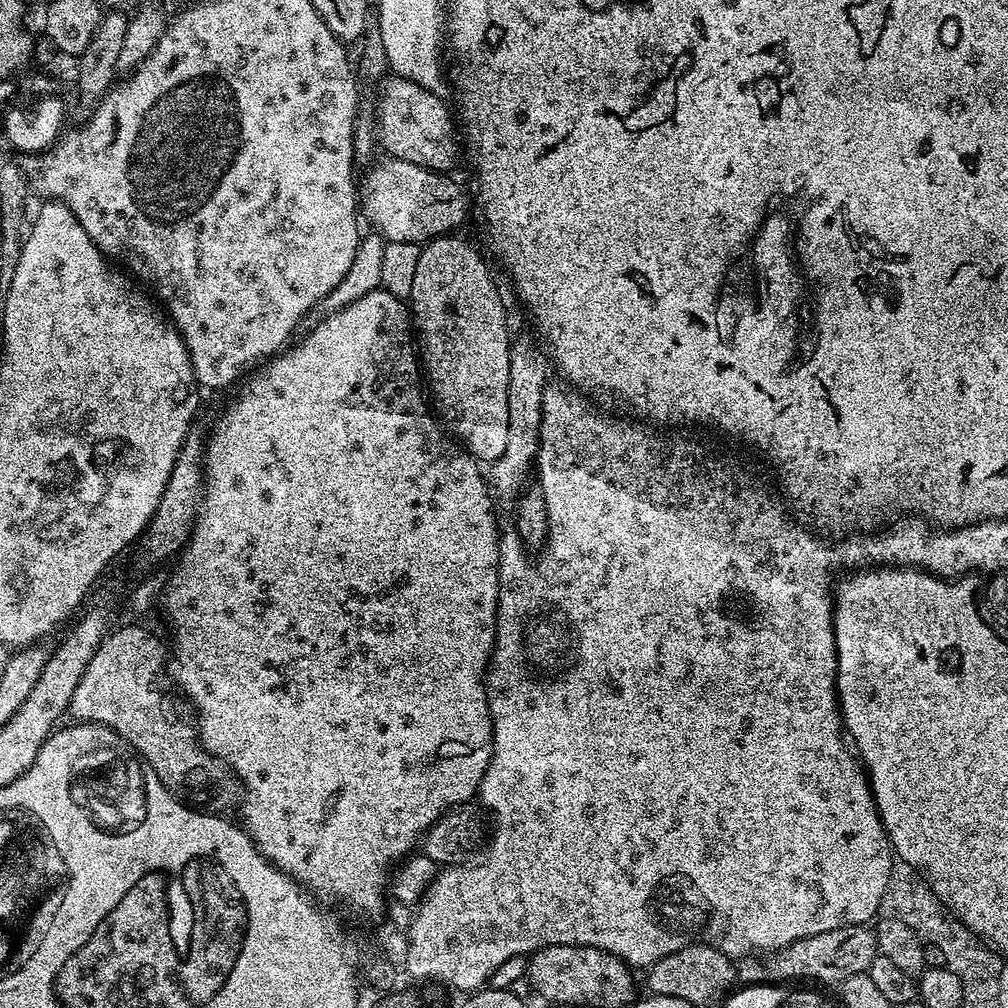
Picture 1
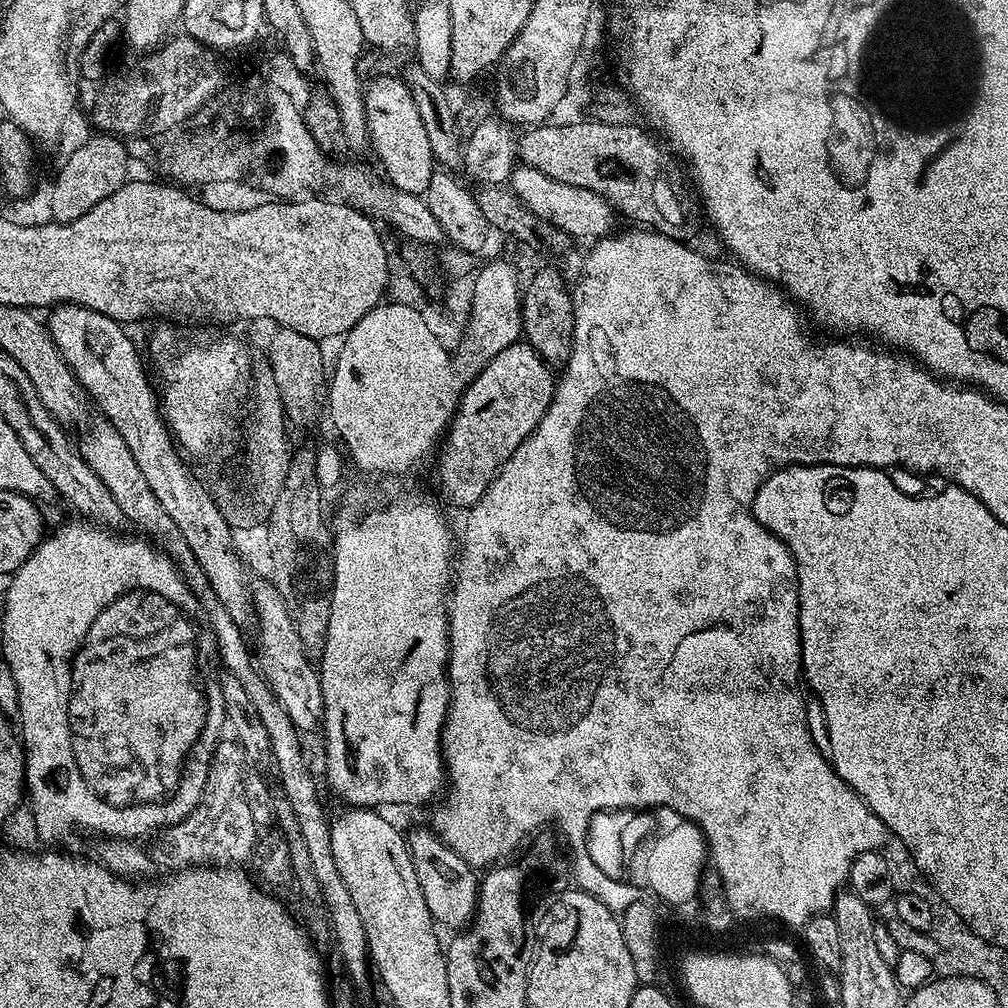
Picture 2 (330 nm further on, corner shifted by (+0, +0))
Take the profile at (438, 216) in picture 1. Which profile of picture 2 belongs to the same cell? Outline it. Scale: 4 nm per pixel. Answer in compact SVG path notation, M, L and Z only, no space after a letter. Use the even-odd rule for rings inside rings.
M527 166L512 169L510 189L538 219L550 222L550 226L558 226L567 236L572 237L573 241L595 242L613 231L614 213L611 206L592 190L582 190L580 186L566 186L566 182L558 182L536 168Z

